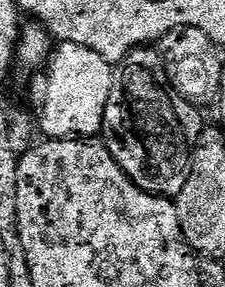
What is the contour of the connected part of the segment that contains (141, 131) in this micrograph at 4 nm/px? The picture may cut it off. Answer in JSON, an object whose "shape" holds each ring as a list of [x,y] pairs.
{"shape":[[[154,47],[134,49],[124,60],[113,66],[114,82],[108,95],[108,107],[102,120],[101,140],[105,141],[112,159],[140,187],[149,193],[157,193],[171,199],[177,198],[190,174],[192,151],[196,139],[200,139],[204,122],[198,114],[199,106],[193,101],[185,101],[170,85],[161,52]]]}

